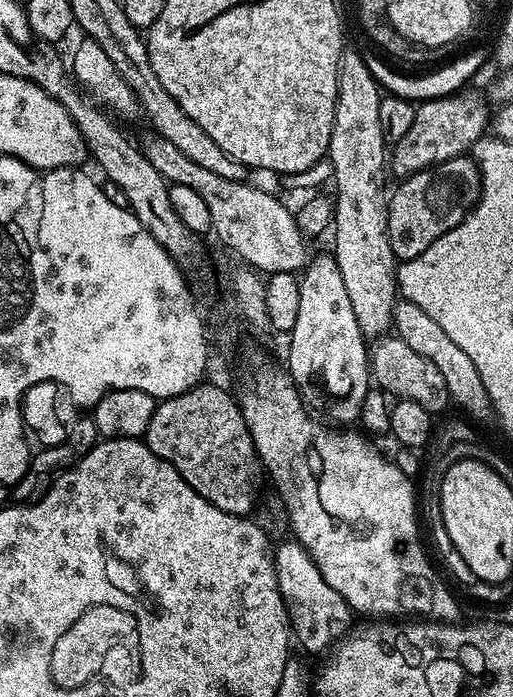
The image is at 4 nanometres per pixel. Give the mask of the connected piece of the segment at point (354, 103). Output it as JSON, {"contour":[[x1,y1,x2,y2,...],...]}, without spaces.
{"contour":[[345,51,340,57,338,98,326,158,333,164,336,184,334,255,338,270,342,270,346,294,350,294,350,306,354,306,354,318,358,318,358,326,365,338,379,338,393,327,392,315,398,299,398,261,394,250,390,250,388,237,390,192,384,189,386,145,378,119,381,95,382,88,373,69,368,69,367,62,358,53]]}

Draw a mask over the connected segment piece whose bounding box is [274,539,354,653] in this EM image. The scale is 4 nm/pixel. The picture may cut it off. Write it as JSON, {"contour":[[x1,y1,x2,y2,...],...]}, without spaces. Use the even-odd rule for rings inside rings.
{"contour":[[299,539,288,540,285,544,276,544,274,548,278,590,284,599,288,611,291,635,308,652,327,653,349,631,354,613,348,603,322,578,322,570,310,558]]}

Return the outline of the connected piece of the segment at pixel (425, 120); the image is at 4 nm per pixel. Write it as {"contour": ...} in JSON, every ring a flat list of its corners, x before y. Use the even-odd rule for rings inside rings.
{"contour":[[462,90,442,98,421,101,416,106,414,123,404,138,393,145,390,170,398,178,407,178,442,161,467,155,481,139,490,124,490,108,485,97],[488,108,489,112,488,112]]}

